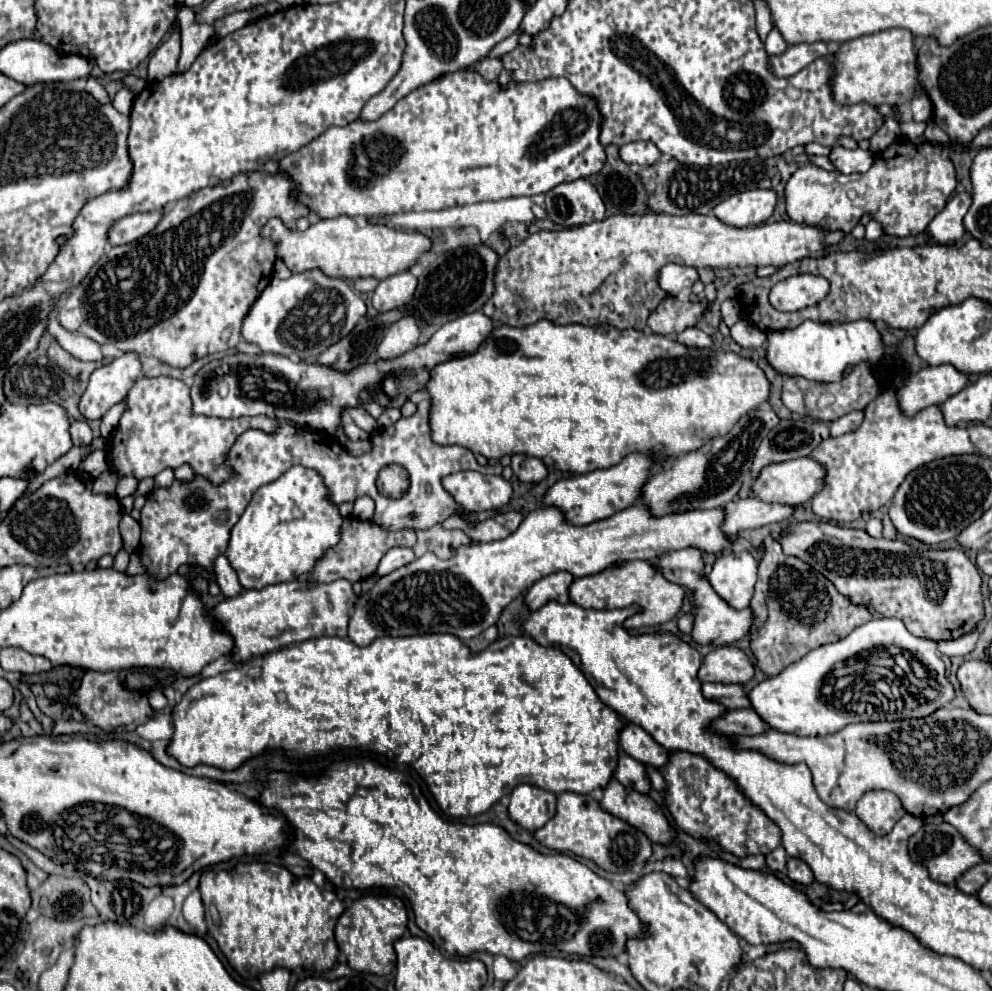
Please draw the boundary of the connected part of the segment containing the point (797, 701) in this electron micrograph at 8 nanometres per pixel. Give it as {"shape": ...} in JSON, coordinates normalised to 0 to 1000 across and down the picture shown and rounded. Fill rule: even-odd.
{"shape":[[[882,624],[882,626],[866,632],[864,636],[860,636],[852,646],[826,652],[820,658],[816,658],[814,662],[809,662],[807,666],[795,670],[783,682],[777,682],[777,684],[765,688],[761,694],[757,694],[753,698],[757,714],[767,723],[769,729],[775,731],[775,735],[785,737],[785,739],[803,741],[803,743],[832,743],[832,741],[840,741],[860,729],[892,727],[892,718],[882,718],[878,723],[872,718],[870,694],[868,694],[868,690],[864,690],[864,684],[860,684],[860,686],[856,686],[856,690],[852,690],[852,682],[872,682],[872,676],[878,674],[874,670],[878,670],[878,662],[882,662],[882,660],[876,660],[876,656],[884,656],[886,652],[890,652],[890,654],[904,652],[908,656],[918,658],[943,682],[945,694],[947,694],[947,702],[943,706],[932,708],[928,712],[920,712],[918,720],[912,714],[904,716],[902,725],[932,725],[943,714],[961,706],[961,692],[953,684],[953,670],[945,662],[945,650],[941,646],[920,642],[912,634],[912,630],[904,624]]]}

